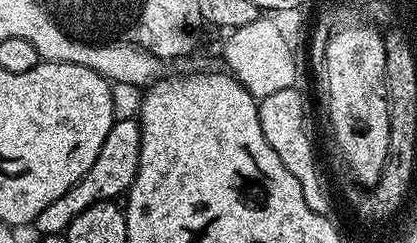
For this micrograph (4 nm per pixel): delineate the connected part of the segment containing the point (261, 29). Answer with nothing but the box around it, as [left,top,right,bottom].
[224,17,298,101]

